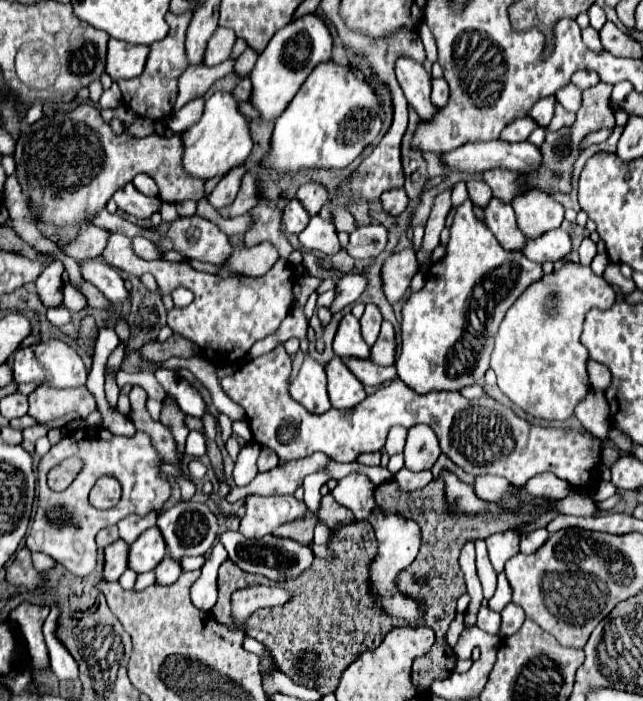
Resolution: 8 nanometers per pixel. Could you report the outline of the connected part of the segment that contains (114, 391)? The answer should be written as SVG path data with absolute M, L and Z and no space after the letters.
M115 375L105 377L105 395L107 395L107 403L111 409L117 409L117 395L119 395L119 387L115 385Z

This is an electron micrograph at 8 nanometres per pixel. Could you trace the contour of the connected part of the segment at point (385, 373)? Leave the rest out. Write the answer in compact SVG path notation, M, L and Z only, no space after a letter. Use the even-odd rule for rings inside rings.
M345 359L345 365L363 385L383 385L395 379L395 367L381 367L369 359Z

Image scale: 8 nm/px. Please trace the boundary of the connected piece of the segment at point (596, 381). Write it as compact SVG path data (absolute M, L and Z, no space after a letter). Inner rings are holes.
M589 360L587 364L592 389L604 391L611 383L611 373L605 365Z

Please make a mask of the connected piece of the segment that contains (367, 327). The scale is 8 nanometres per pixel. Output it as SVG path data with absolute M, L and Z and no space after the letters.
M367 305L365 307L365 313L361 317L361 331L363 331L363 339L365 343L371 347L375 341L377 341L377 335L379 335L379 327L381 327L381 313L375 305Z

